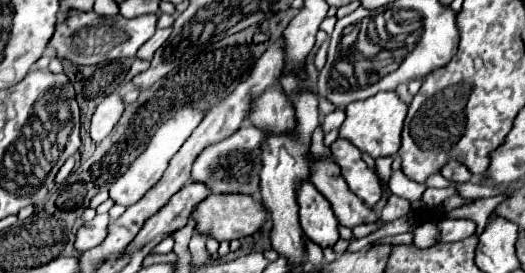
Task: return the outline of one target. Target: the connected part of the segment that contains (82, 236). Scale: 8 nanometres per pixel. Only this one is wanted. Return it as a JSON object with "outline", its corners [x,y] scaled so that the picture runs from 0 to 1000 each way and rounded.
{"outline":[[[202,780],[185,784],[177,810],[154,824],[150,846],[147,846],[143,912],[147,919],[166,919],[166,912],[185,905],[204,868],[204,824],[208,824],[208,795]]]}

